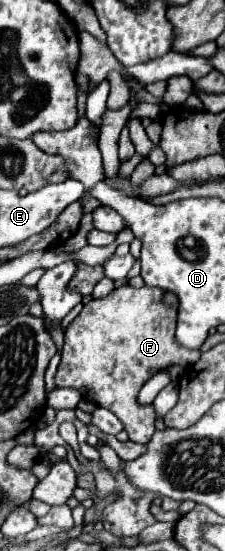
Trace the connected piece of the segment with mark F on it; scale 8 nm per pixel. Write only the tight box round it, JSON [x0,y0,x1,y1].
[54,284,200,444]

